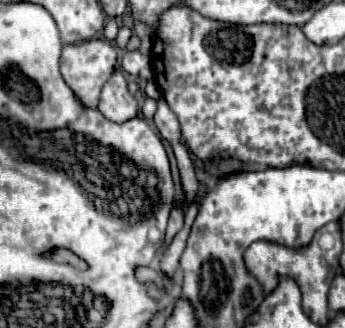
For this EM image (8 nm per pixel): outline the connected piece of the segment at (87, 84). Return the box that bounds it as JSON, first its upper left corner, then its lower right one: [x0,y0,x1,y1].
[60,39,118,109]

